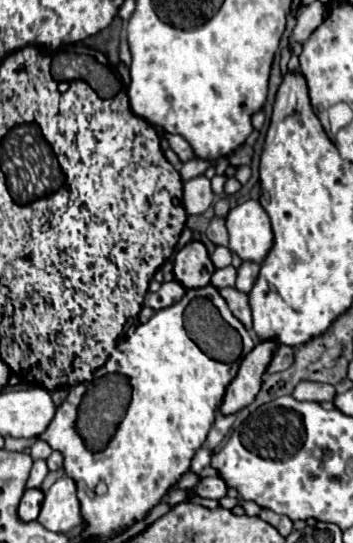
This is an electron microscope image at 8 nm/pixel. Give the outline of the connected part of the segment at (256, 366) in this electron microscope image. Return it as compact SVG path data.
M263 341L257 343L257 347L249 355L245 355L237 377L231 381L231 385L225 391L223 403L219 407L221 415L233 415L239 409L247 407L257 397L261 387L261 377L271 361L273 347L275 347L273 341Z

